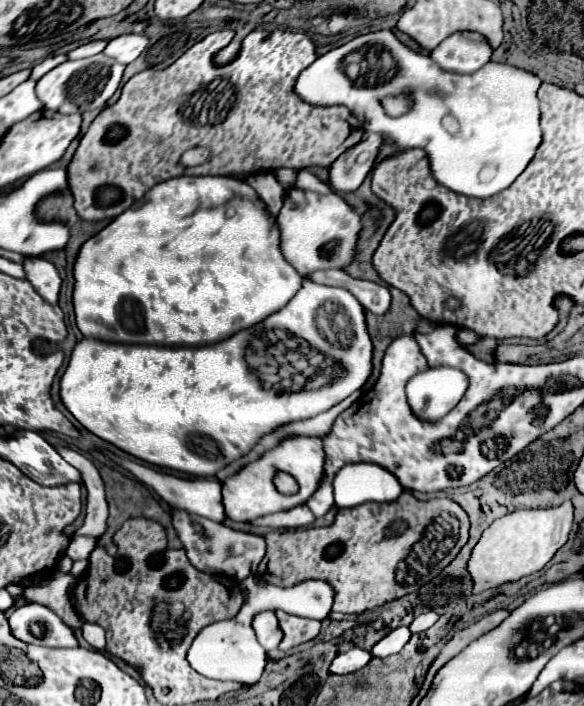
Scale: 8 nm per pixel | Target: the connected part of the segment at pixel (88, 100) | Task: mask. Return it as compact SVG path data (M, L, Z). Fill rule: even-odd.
M98 53L88 59L80 59L80 61L66 61L38 81L36 93L38 93L38 99L44 103L44 107L50 111L82 113L92 109L104 109L108 99L120 87L124 69L126 65L114 61L112 57L106 57L104 53Z

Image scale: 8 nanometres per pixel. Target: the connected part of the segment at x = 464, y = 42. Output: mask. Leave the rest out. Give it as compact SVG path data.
M460 31L442 41L430 57L436 65L452 73L474 73L492 57L492 47L482 33Z

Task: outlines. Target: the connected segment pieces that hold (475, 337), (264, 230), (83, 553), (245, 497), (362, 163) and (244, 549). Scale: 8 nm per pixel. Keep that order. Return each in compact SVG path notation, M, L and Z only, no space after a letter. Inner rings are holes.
M460 329L460 331L458 331L458 343L460 343L460 347L476 345L480 339L482 339L482 335L478 335L478 333L470 331L470 329Z
M174 177L152 187L138 203L118 215L106 229L88 239L74 263L74 311L76 323L84 337L96 337L116 343L146 343L146 345L208 345L232 337L234 333L264 321L268 315L280 311L302 287L302 275L284 259L280 251L280 229L276 217L266 209L266 203L246 183L234 177Z
M72 537L70 545L68 545L68 555L78 561L78 559L88 559L90 553L96 549L98 539L96 537Z
M292 437L292 439L286 439L276 449L268 451L262 459L258 459L256 463L246 465L238 475L232 475L222 483L222 497L224 497L224 505L226 505L226 517L232 519L232 521L254 521L258 517L302 505L318 489L322 473L324 473L322 439L318 439L318 437ZM278 471L286 471L286 473L290 473L298 479L300 491L296 495L286 497L286 495L278 493L278 489L272 483L272 479Z
M368 133L360 143L350 147L330 165L330 185L340 193L354 193L360 189L370 169L374 167L374 159L382 139L376 133Z
M172 511L172 523L188 553L190 563L204 573L226 573L230 577L246 579L252 573L252 565L258 565L266 553L264 537L254 535L254 533L236 531L222 523L216 523L216 521L198 517L198 515Z

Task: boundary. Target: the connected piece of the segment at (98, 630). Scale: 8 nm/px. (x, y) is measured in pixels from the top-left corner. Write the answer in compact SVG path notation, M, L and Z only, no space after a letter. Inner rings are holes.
M84 623L82 625L82 633L84 633L84 639L94 647L94 649L104 649L104 629L96 623Z

